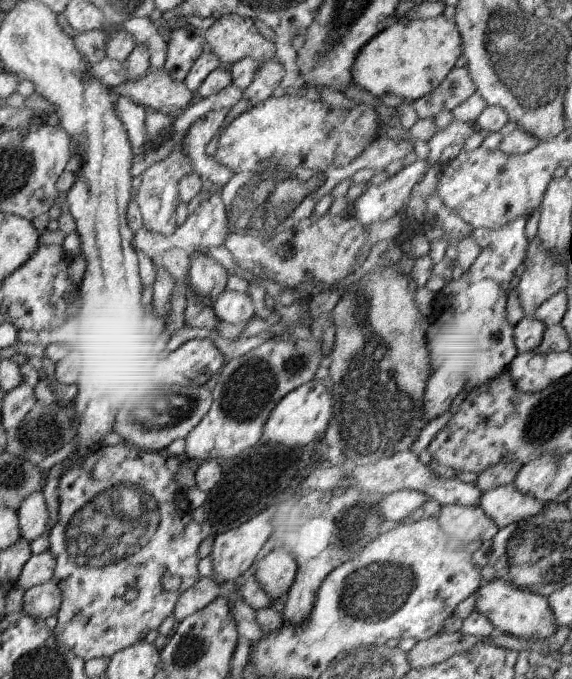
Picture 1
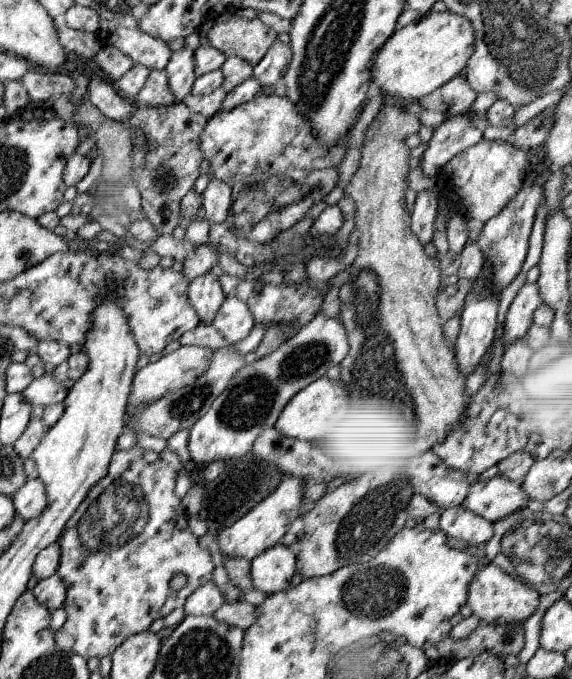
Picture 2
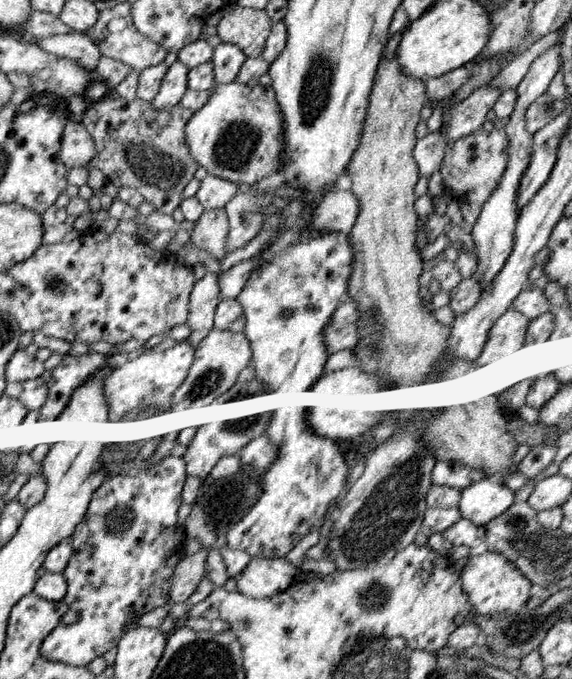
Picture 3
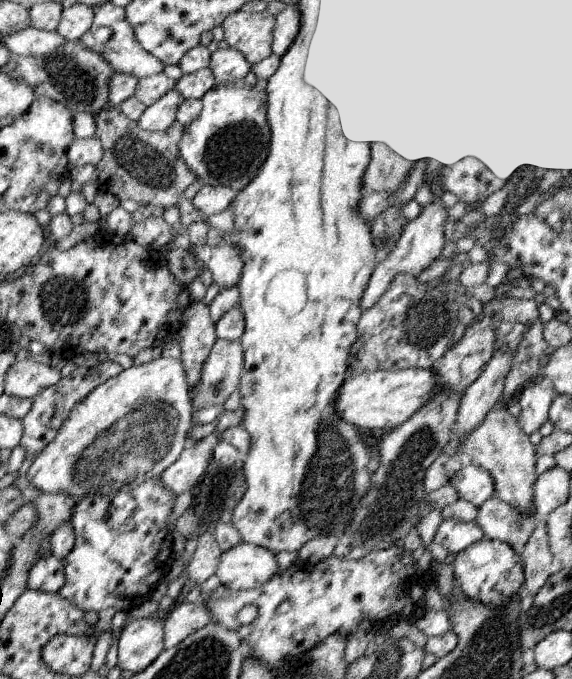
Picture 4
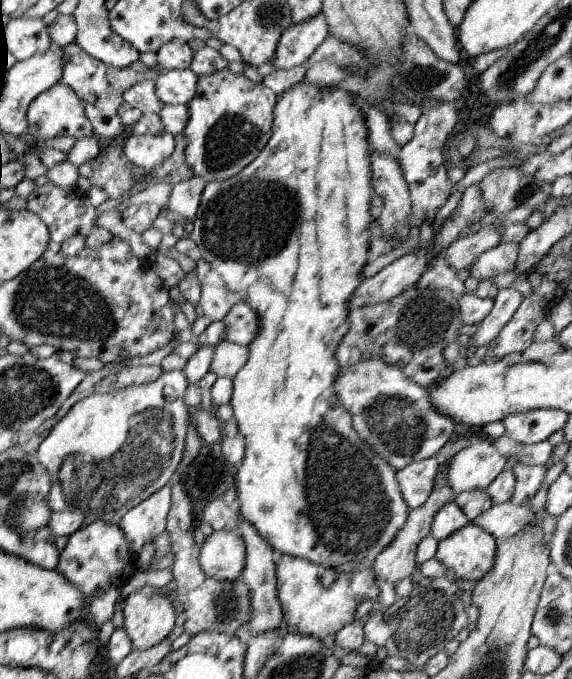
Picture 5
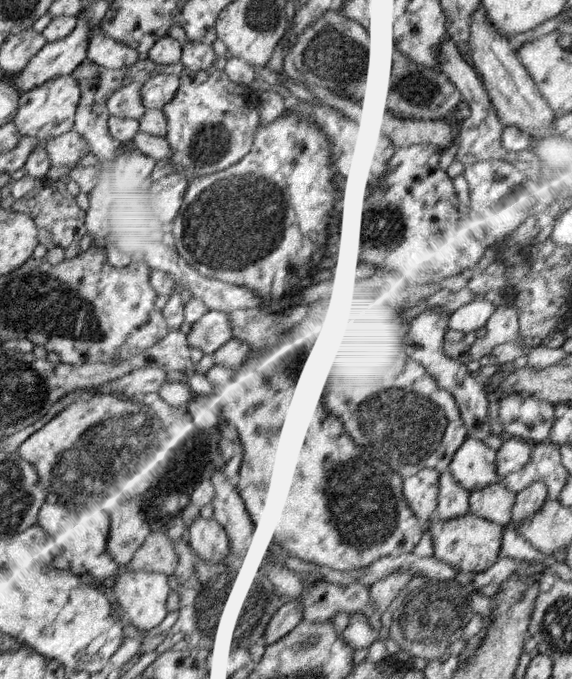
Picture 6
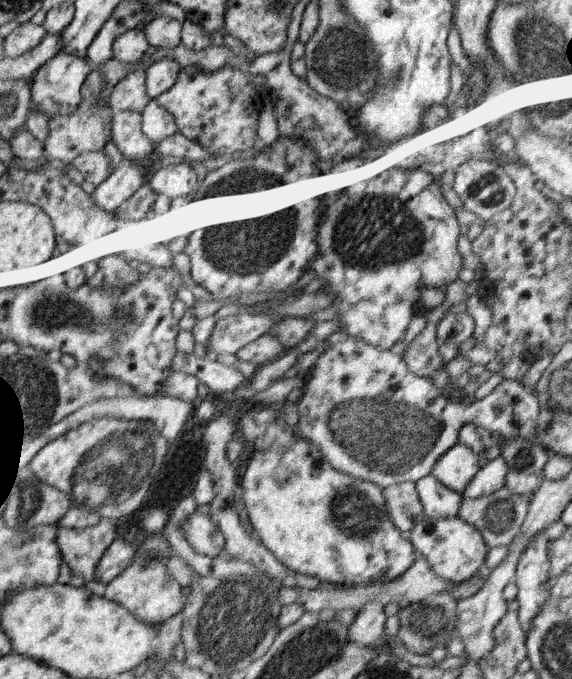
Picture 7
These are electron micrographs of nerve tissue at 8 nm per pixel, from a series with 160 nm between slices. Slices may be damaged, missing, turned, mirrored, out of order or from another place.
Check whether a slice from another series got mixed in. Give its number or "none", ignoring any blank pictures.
none

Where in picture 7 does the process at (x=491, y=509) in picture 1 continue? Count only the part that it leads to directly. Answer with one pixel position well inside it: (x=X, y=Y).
(x=457, y=467)

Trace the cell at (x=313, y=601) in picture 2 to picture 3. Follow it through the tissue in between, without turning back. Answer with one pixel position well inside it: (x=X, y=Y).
(x=290, y=645)

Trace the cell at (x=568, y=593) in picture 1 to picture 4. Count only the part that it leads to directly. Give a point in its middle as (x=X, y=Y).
(x=556, y=649)

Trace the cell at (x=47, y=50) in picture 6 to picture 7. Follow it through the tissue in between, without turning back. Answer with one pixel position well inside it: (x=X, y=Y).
(x=95, y=2)

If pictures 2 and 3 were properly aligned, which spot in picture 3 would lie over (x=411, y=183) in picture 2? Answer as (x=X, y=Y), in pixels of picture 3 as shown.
(x=410, y=177)

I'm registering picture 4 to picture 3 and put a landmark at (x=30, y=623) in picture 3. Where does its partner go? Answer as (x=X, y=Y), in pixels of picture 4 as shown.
(x=30, y=621)

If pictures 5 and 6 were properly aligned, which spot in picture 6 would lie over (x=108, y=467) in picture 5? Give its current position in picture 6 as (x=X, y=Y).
(x=96, y=467)

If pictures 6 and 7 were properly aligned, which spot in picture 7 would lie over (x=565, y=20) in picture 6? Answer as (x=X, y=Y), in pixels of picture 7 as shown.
(x=555, y=5)

